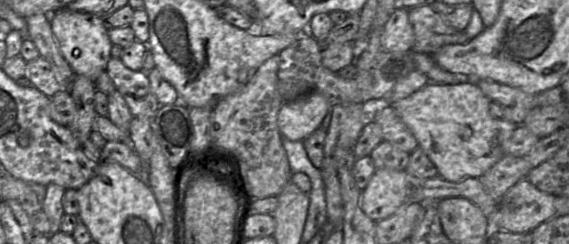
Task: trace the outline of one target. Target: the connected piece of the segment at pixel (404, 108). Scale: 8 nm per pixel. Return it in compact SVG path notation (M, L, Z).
M475 80L454 85L429 82L391 105L436 166L438 176L452 182L485 174L504 157L503 144L518 126L491 116L490 100Z

